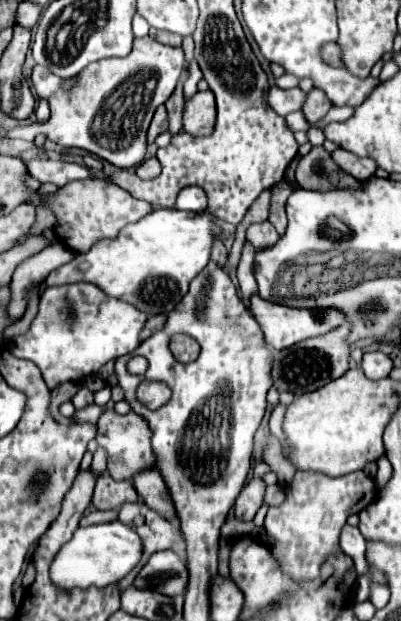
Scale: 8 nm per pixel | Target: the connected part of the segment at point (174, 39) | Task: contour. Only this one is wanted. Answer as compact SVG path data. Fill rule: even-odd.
M152 30L152 38L156 38L162 44L170 44L170 46L180 46L182 44L182 38L178 34L164 32L164 30Z

